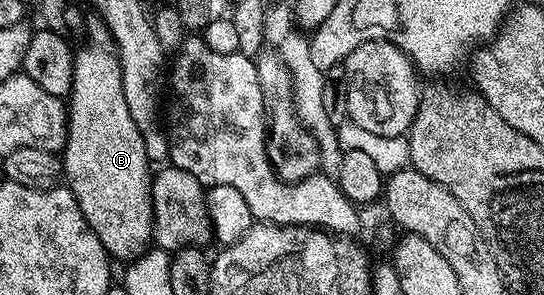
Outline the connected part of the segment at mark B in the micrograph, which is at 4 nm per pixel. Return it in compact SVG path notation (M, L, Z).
M93 19L86 25L86 45L77 46L74 55L74 78L68 98L68 116L66 119L66 147L60 154L65 180L73 193L84 219L100 239L111 258L119 257L122 263L129 263L151 248L154 236L154 208L150 183L152 163L146 157L144 139L140 127L128 111L124 95L124 83L118 58L118 46L110 34L105 21Z

